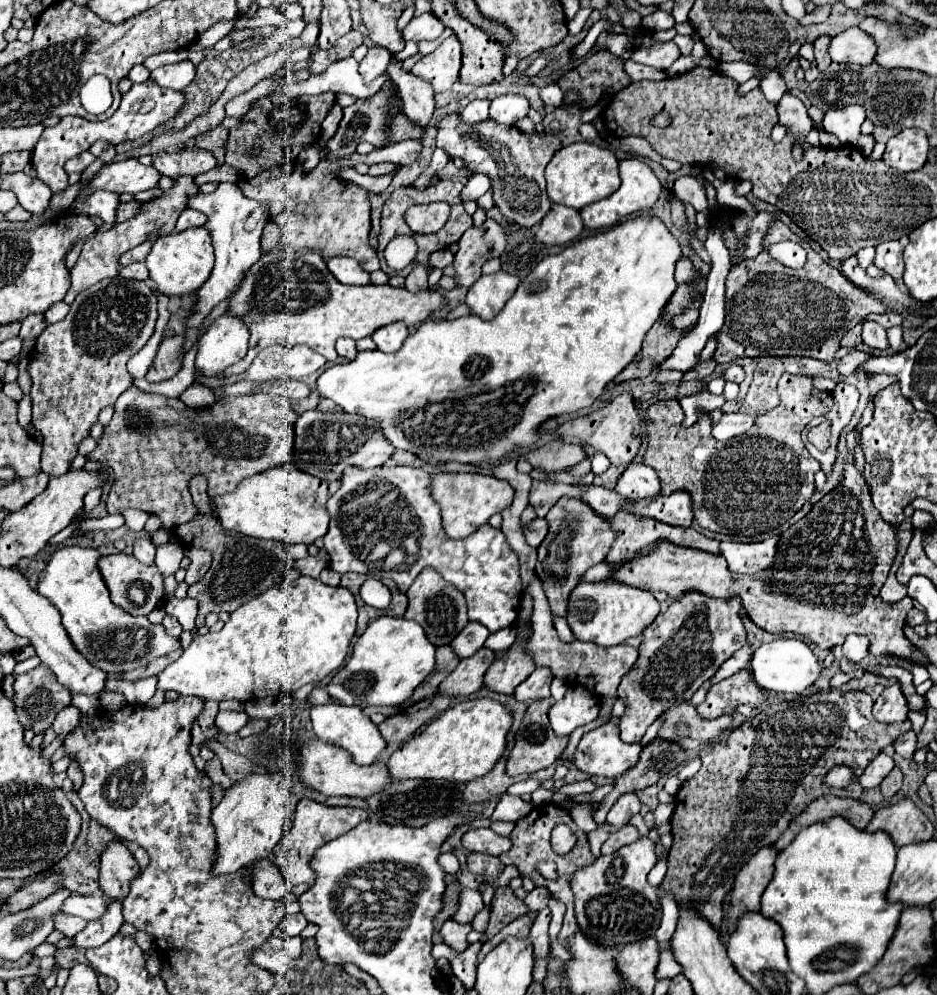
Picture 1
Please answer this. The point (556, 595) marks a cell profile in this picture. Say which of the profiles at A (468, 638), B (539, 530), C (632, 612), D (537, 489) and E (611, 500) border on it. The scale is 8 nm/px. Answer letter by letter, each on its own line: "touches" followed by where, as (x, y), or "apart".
A: apart
B: touches (545, 534)
C: touches (569, 596)
D: touches (559, 500)
E: touches (595, 510)

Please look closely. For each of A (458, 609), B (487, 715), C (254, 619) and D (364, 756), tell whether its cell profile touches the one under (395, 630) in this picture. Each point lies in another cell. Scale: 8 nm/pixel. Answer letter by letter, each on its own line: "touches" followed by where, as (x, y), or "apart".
A: touches (422, 630)
B: apart
C: touches (335, 671)
D: touches (352, 705)

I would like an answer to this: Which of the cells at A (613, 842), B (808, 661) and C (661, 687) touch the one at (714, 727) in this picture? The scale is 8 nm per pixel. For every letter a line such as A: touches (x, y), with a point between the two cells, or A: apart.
A: apart
B: apart
C: touches (670, 706)

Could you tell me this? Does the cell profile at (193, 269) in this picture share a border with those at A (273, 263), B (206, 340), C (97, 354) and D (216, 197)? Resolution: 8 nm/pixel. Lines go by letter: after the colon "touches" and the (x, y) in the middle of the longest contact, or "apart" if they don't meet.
A: apart
B: apart
C: touches (152, 289)
D: touches (213, 255)

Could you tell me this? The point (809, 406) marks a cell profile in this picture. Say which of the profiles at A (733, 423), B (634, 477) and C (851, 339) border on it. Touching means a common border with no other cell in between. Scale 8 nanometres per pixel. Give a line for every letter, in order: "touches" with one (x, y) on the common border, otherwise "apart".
A: touches (733, 436)
B: touches (656, 474)
C: apart

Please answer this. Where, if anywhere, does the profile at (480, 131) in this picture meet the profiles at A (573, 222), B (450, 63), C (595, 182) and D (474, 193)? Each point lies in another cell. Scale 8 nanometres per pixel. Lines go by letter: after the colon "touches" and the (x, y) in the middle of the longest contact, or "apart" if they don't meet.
A: touches (543, 216)
B: apart
C: touches (545, 178)
D: touches (483, 174)

